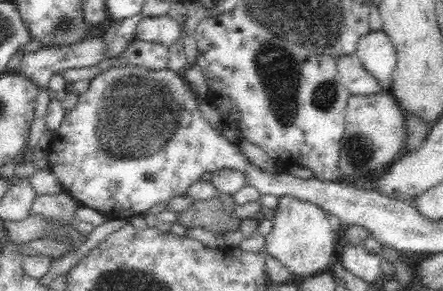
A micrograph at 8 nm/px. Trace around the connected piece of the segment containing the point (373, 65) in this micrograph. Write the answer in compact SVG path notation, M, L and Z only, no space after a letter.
M384 30L370 31L358 40L356 52L364 69L389 91L397 57L396 48Z

